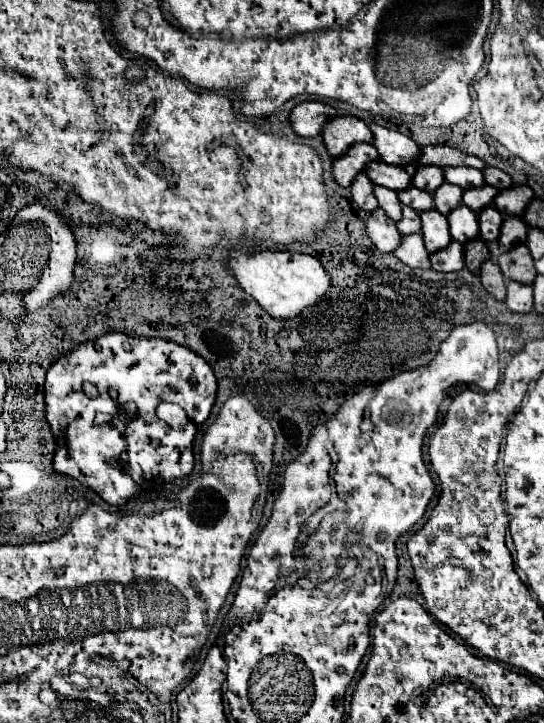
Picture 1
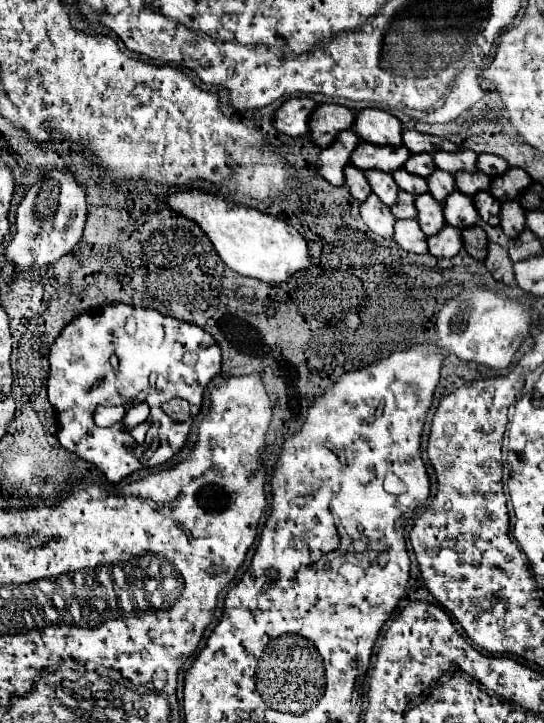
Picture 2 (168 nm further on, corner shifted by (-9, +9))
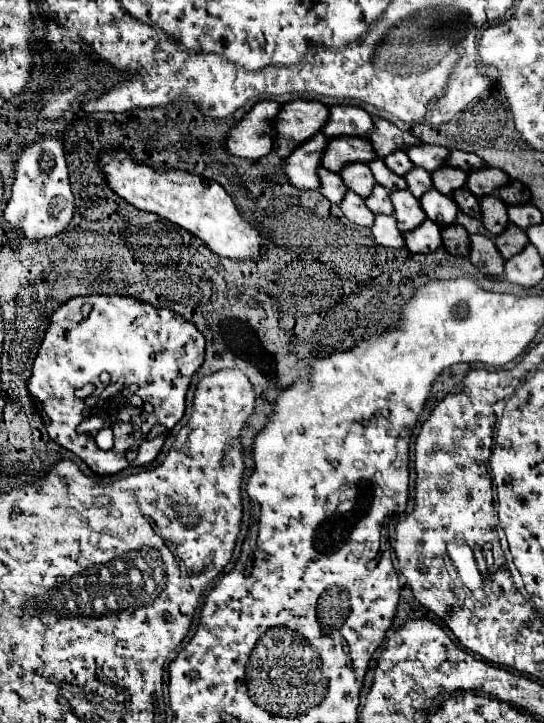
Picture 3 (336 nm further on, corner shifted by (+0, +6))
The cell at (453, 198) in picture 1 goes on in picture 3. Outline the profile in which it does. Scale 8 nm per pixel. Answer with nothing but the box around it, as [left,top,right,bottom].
[404,167,432,199]

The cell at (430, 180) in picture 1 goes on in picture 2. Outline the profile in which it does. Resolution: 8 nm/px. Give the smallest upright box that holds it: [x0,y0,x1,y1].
[403,154,435,178]

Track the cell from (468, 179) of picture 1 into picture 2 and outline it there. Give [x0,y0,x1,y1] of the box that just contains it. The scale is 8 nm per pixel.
[433,150,477,174]

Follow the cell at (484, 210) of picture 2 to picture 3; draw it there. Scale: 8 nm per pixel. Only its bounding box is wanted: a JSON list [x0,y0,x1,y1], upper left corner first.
[454,187,480,219]

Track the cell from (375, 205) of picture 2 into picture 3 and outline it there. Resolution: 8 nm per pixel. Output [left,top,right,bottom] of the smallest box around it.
[340,191,374,227]

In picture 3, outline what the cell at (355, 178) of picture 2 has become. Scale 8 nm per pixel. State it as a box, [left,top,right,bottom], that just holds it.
[320,169,348,203]

